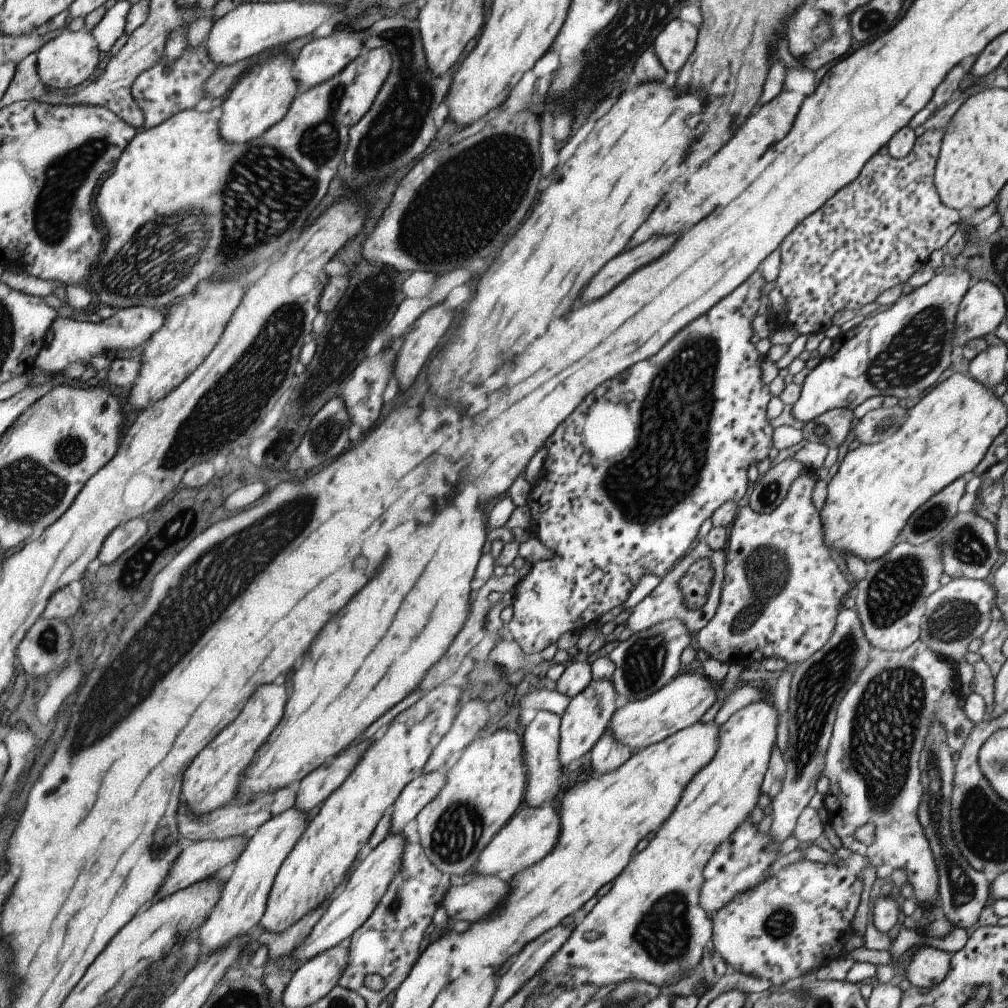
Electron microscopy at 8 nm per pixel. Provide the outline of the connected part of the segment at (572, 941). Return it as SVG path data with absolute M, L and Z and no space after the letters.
M761 699L733 712L720 726L718 745L713 758L693 775L679 802L663 824L653 833L647 848L635 854L623 872L613 880L611 890L597 900L577 924L567 940L540 968L540 981L529 997L536 997L551 987L570 989L581 983L591 983L597 988L606 984L620 984L633 979L656 987L673 985L680 973L698 969L703 948L709 944L712 933L711 919L700 907L698 898L702 885L702 870L713 851L749 817L760 795L760 784L764 777L771 751L775 747L777 710L770 699Z

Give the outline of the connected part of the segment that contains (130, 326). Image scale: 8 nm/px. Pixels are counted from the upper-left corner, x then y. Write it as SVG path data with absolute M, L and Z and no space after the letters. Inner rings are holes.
M145 305L118 309L113 316L97 323L57 317L50 328L54 339L38 356L37 370L59 374L63 368L75 362L89 365L89 362L101 352L112 350L116 353L127 348L137 348L140 344L146 344L156 332L163 328L166 317L166 310Z

